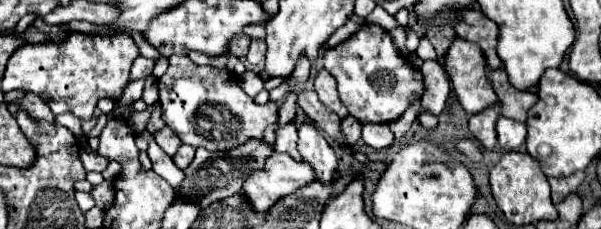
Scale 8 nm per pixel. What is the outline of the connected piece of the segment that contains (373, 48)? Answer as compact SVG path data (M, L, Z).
M363 24L351 38L329 48L323 64L337 80L341 102L361 124L391 124L413 104L415 96L423 96L423 74L399 54L389 32L375 24Z

